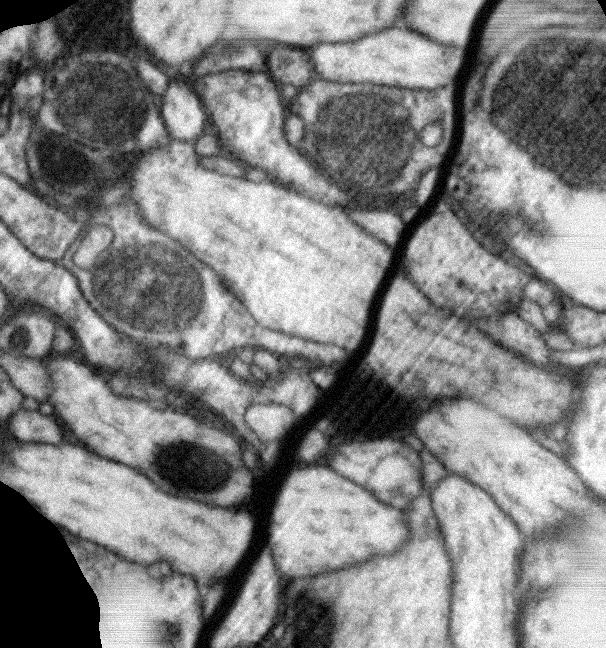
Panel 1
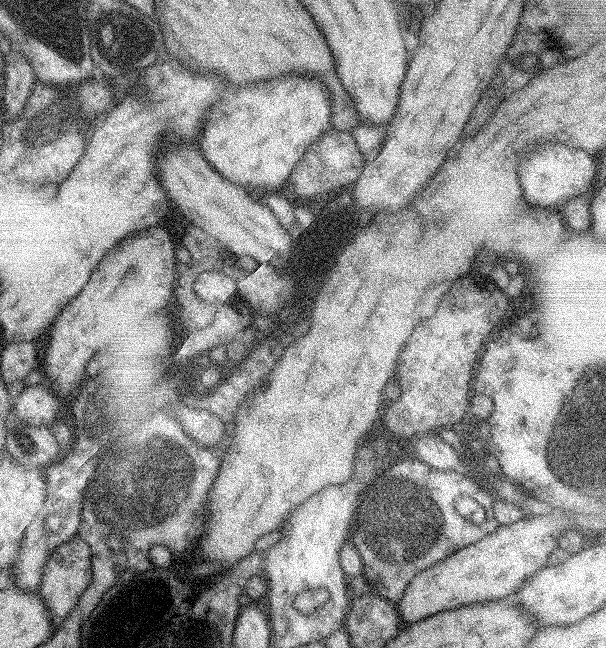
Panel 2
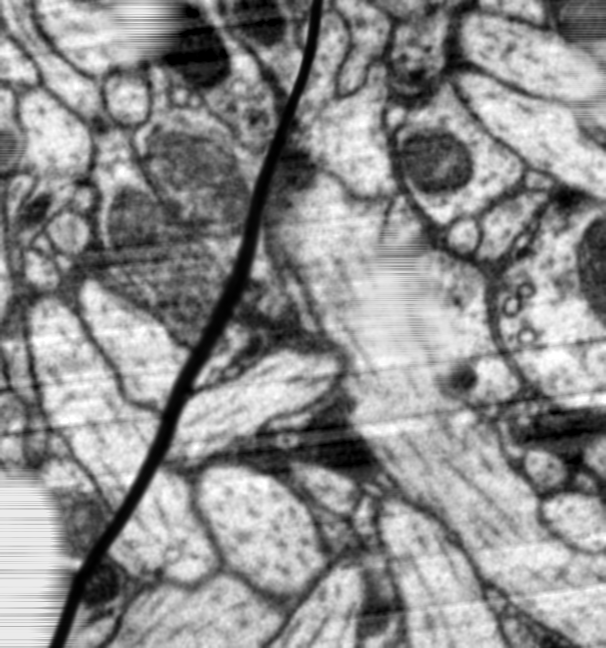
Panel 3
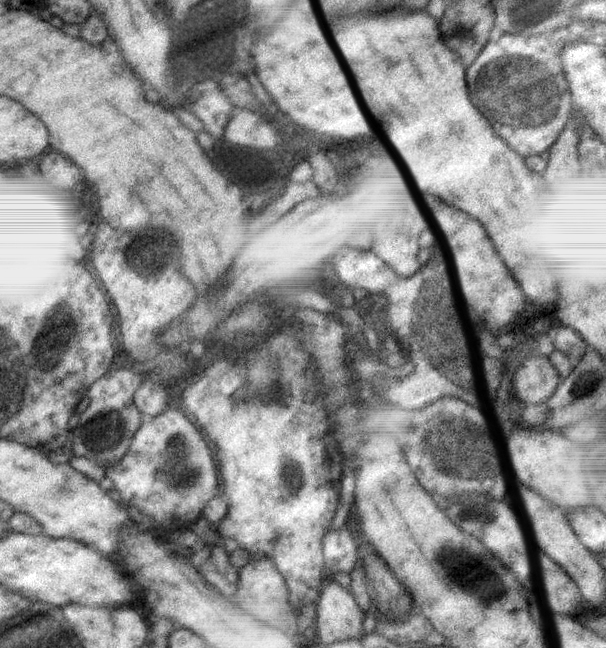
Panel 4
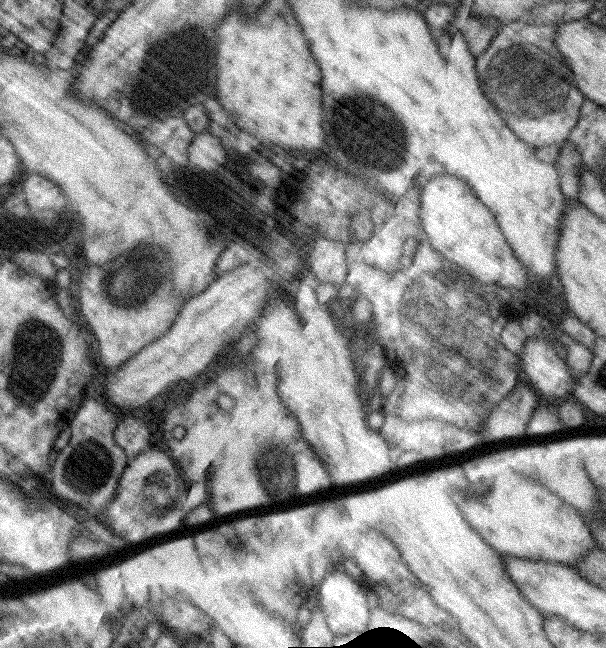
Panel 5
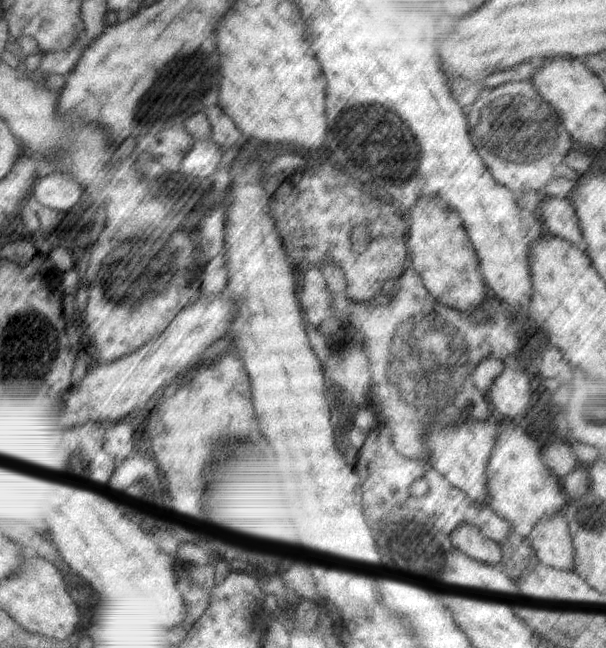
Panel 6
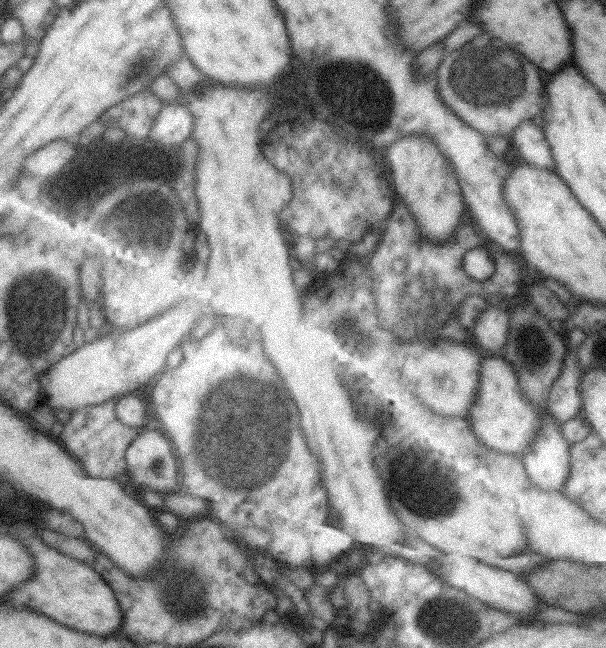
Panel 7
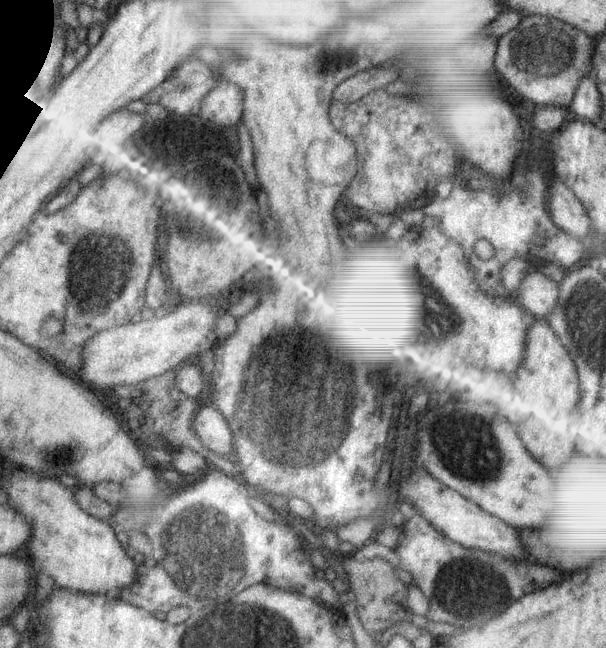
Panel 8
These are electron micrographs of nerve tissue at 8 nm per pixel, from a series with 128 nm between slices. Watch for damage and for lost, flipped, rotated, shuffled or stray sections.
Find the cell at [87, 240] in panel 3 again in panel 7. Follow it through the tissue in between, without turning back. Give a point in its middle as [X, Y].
[490, 329]

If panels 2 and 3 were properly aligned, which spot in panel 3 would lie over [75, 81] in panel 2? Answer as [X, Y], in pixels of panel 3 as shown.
[78, 553]

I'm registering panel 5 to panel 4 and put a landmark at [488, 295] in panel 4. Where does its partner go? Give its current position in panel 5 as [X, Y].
[507, 290]

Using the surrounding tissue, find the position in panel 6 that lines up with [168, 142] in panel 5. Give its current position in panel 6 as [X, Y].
[177, 148]

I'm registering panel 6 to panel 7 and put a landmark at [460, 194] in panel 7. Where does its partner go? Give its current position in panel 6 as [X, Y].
[475, 245]

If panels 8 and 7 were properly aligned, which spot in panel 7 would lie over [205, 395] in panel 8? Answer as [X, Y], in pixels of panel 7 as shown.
[147, 423]

